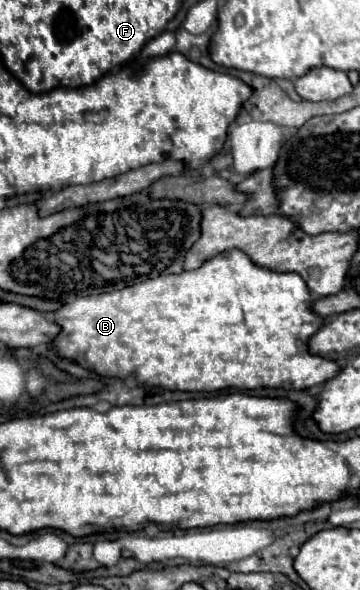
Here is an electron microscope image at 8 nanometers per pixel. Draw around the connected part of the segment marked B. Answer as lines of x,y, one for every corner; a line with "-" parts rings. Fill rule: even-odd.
240,249
224,251
224,253
216,255
216,259
210,259
208,263
204,263
204,267
194,269
194,271
182,271
178,275
160,275
156,279
146,279
142,283
124,287
114,293
80,297
72,303
66,303
62,309
54,311
50,317
62,327
60,335
54,339
54,345
62,357
78,361
82,367
96,371
104,377
122,377
122,379
134,377
134,379
140,379
146,385
154,385
154,387
166,387
166,389
178,389
178,391
218,391
218,389
228,389
228,387
236,387
236,389
258,389
258,387
308,389
308,387
330,381
342,369
338,365
338,361
322,359
318,355
312,355
308,349
310,337
326,323
326,319
312,311
312,293
308,291
304,279
298,273
280,273
280,271
260,267

